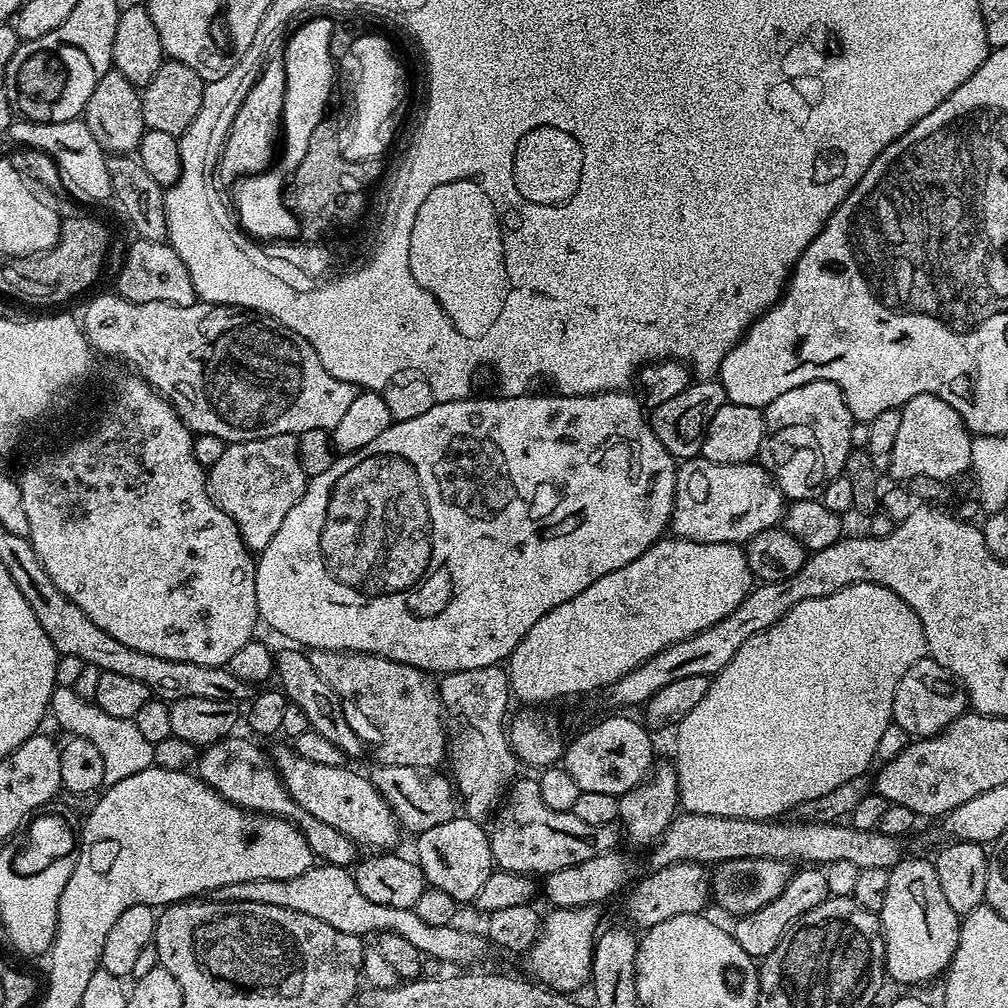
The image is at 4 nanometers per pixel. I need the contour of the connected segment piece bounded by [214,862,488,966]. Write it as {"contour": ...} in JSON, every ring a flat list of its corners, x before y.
{"contour":[[323,862,313,863,311,868,298,874,298,878,260,878,254,882,234,882,217,888,214,896,215,899,226,902,258,902,266,906,282,906,282,910,310,914,310,918,318,918,321,922,326,922,326,926,334,926,334,930,342,930,346,934,361,938,381,932,398,934,406,938,406,942,410,942,410,946,414,946,425,957,441,959,449,966,475,965,472,963,482,959,486,946,488,947,485,937,478,936,479,933,475,931,454,929,451,924,430,926,413,909,370,902,370,898,365,898,362,890,358,890,356,877,348,868,339,868]]}

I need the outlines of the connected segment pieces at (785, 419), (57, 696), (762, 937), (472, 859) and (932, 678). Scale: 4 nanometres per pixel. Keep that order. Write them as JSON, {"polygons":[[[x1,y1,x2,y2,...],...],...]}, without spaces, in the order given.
{"polygons":[[[819,380,794,386,786,394,778,394,763,409,764,441,759,463,789,501,814,500,824,495,824,488,841,475,844,463,853,447,852,411,846,406,844,392,834,382]],[[64,684,56,686,51,694,49,711,59,726,66,730,65,733,71,736,85,736,97,747,105,767,103,774,105,785,117,784,153,765,153,745,139,733,135,721,108,714,89,699,88,701,82,699,70,687]],[[804,866,799,869,801,872,793,871,789,875,786,886,774,902,766,902,754,914,746,914,735,921,736,925,731,925,730,931,736,940,736,948,753,958,763,958,774,950,778,940,784,937,784,932,794,921,802,918,806,910,814,910,824,900,827,900,830,893,828,890,828,873,820,866]],[[465,814,453,816,450,822,430,826,430,830,415,837,414,859,424,872,424,879,431,887,445,891,457,902,475,901,478,890,486,886,486,878,494,871,494,861,485,825,472,821]],[[925,658,914,662,914,666,902,674,902,682,898,682,898,690,894,694,892,718,895,727,909,732,912,738,936,736,943,728,950,727,970,708,968,693,960,686,956,686,952,692,952,684,953,677,938,661]]]}

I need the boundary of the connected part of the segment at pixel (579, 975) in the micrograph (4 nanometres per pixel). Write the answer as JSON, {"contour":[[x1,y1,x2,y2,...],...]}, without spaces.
{"contour":[[595,907,552,908,549,916,543,917,539,936,523,953,527,975,558,993,576,994,583,984,585,987,592,979,592,951,601,927,600,916,596,912,599,911]]}

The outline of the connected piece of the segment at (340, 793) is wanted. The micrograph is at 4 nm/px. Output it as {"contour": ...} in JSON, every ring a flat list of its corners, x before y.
{"contour":[[292,746,274,752,274,763,294,802,298,802,302,810,314,814,318,822,326,822,326,826,334,826,334,830,342,830,342,834,346,834,356,845,364,847,365,844,368,850,392,850,397,847,396,839,402,836,402,829,396,823,396,815,393,814,392,807,382,798,382,794,378,794,378,790,367,775,359,776,358,773,351,772,351,767,348,766,342,768,318,766,318,762,309,762,306,758,302,758,302,754,298,754]]}

